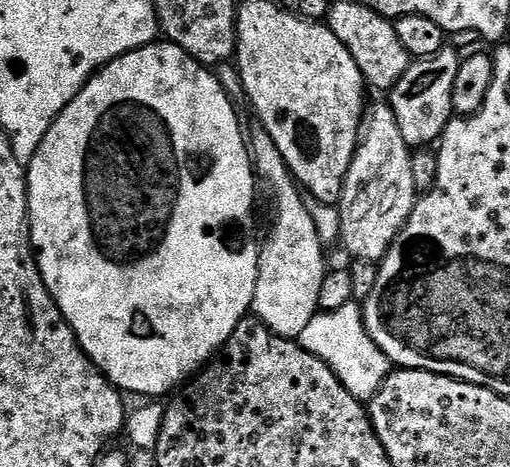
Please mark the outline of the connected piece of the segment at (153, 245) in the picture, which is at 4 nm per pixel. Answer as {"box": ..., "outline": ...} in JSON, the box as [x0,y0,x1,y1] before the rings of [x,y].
{"box":[27,42,259,398],"outline":[[[154,42],[143,46],[139,50],[131,50],[119,58],[115,58],[104,68],[93,73],[89,81],[85,83],[81,92],[71,101],[65,109],[57,115],[57,121],[47,130],[35,158],[27,165],[27,179],[29,181],[29,238],[33,241],[33,250],[37,258],[37,268],[41,272],[41,277],[45,280],[45,285],[49,287],[49,293],[57,304],[57,308],[65,316],[65,321],[73,327],[73,333],[77,335],[77,341],[81,343],[81,348],[85,355],[100,368],[105,375],[122,393],[134,392],[141,398],[161,398],[164,392],[172,393],[182,382],[188,381],[191,374],[209,363],[221,347],[231,338],[235,326],[239,326],[241,320],[250,315],[255,298],[255,282],[257,281],[257,257],[259,255],[259,240],[253,237],[253,184],[255,185],[255,173],[253,170],[253,158],[249,155],[249,145],[246,133],[243,131],[243,120],[237,117],[237,112],[233,109],[233,104],[229,101],[229,96],[225,93],[225,88],[212,76],[210,69],[204,64],[200,64],[187,50],[168,42]]]}

